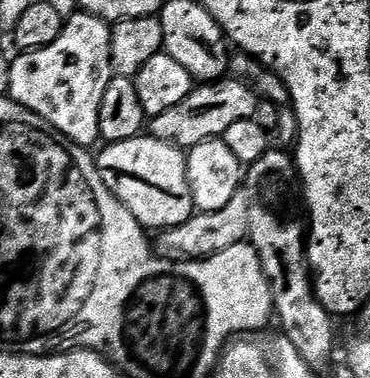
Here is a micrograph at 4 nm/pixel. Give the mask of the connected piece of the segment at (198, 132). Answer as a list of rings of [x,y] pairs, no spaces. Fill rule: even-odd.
[[[224,77],[218,83],[204,83],[192,89],[189,97],[173,105],[173,109],[150,116],[149,135],[174,147],[190,149],[210,139],[220,138],[225,129],[237,121],[254,119],[259,101],[260,96],[238,77]]]

